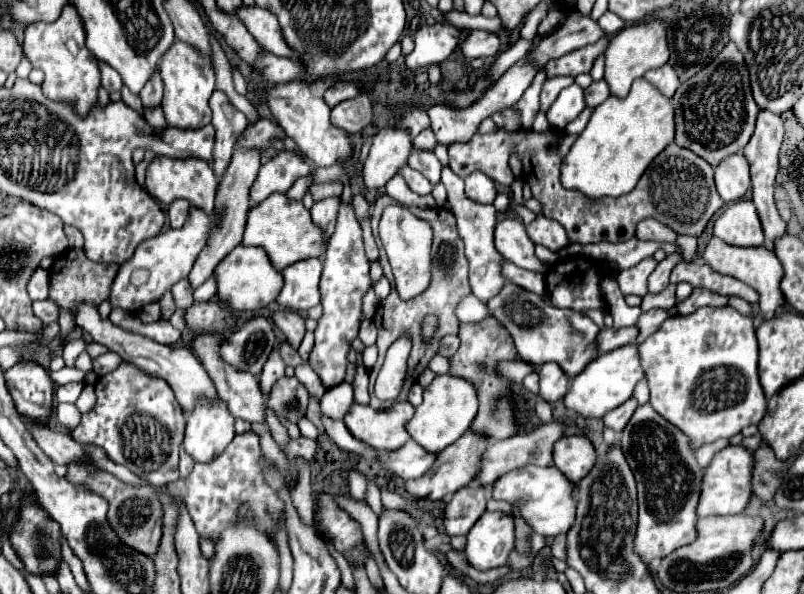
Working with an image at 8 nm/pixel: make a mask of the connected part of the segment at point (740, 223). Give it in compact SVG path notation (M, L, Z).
M740 199L728 205L714 223L714 235L728 245L760 247L764 243L764 231L754 203Z

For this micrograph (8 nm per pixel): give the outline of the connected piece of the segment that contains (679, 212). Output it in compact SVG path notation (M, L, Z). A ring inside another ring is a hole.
M498 129L492 135L476 135L474 141L466 145L454 145L448 149L450 169L466 179L474 171L482 171L490 179L510 186L515 177L509 167L509 158L516 153L522 162L523 171L528 173L526 181L532 187L532 197L540 201L542 215L558 221L572 243L620 243L636 233L636 225L648 217L666 223L678 235L700 237L706 229L712 215L724 205L714 187L712 167L692 151L670 143L644 171L636 189L622 197L602 197L602 199L586 199L578 191L566 191L560 183L560 163L566 157L568 147L574 143L574 135L566 135L564 131L550 129L546 135L534 131L518 131L510 135Z

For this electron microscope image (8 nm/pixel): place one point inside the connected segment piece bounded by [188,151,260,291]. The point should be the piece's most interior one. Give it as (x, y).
(232, 202)

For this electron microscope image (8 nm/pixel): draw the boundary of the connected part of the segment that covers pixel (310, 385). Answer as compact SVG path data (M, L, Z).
M298 365L298 367L296 367L296 377L306 385L306 389L308 389L310 395L322 397L322 393L326 391L326 387L322 385L318 373L316 373L310 365Z

